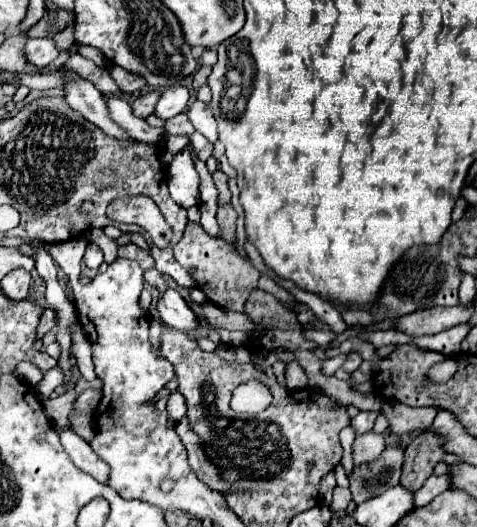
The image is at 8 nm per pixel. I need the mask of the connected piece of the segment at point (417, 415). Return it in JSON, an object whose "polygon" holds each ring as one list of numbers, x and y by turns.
{"polygon":[[390,400,384,404,382,412,386,414,390,422,388,430,398,436,406,436,406,434,422,432,430,428,438,410,436,408,410,408,410,406,398,404,396,400]]}

